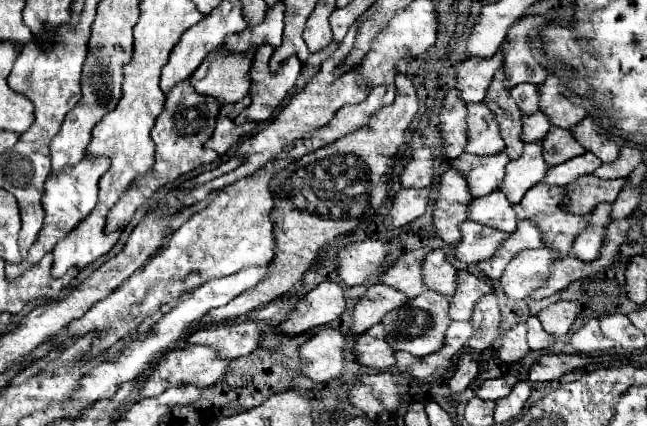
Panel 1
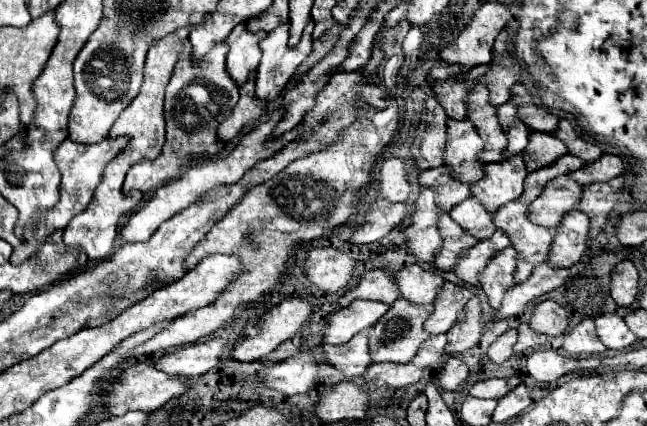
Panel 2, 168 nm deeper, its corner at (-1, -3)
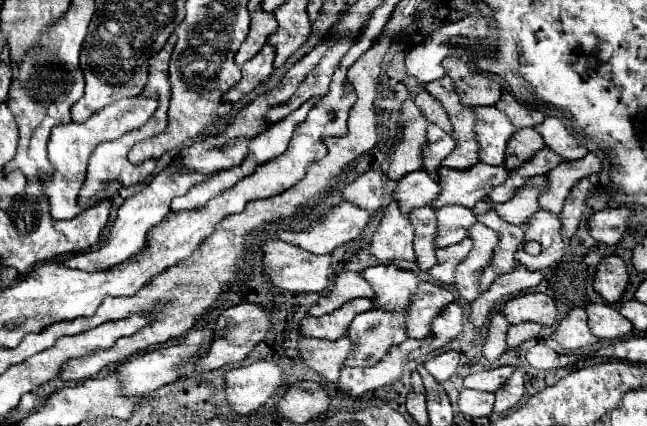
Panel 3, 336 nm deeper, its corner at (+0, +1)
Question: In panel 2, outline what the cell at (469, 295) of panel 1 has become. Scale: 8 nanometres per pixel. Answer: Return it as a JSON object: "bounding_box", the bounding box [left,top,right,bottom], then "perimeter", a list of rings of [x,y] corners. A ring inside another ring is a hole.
{"bounding_box":[424,281,474,335],"perimeter":[[[446,281],[444,283],[444,289],[436,297],[434,311],[430,313],[428,321],[424,323],[426,331],[430,331],[432,335],[446,333],[458,321],[460,311],[472,299],[472,295],[474,293],[468,287],[462,287],[462,285],[456,285],[456,283]]]}

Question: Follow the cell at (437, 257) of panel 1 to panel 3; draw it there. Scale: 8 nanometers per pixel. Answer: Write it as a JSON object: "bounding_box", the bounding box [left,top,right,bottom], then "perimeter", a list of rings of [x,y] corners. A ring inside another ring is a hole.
{"bounding_box":[359,265,417,309],"perimeter":[[[375,265],[359,275],[375,289],[375,309],[405,309],[409,295],[417,293],[417,277],[395,265]]]}

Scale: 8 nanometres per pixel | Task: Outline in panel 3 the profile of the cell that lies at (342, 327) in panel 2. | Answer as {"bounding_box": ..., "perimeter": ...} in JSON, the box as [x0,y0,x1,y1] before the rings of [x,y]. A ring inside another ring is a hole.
{"bounding_box":[299,299,373,339],"perimeter":[[[353,299],[345,303],[343,307],[335,309],[333,313],[327,313],[323,317],[305,317],[301,319],[299,333],[303,337],[319,337],[319,339],[339,339],[345,335],[349,323],[355,315],[363,311],[371,311],[373,301],[371,299]]]}

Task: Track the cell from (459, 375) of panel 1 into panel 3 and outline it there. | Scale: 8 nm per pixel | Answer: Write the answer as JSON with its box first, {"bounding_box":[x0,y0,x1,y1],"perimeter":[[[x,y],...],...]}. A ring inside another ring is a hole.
{"bounding_box":[423,351,459,383],"perimeter":[[[445,351],[445,353],[435,355],[433,359],[429,359],[429,361],[423,363],[423,367],[425,367],[439,383],[443,383],[445,379],[449,379],[449,377],[455,373],[457,365],[459,365],[459,353],[457,353],[457,351]]]}

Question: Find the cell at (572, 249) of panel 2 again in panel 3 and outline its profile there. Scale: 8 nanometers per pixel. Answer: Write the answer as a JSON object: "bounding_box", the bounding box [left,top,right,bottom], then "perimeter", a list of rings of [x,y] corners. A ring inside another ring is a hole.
{"bounding_box":[515,211,565,271],"perimeter":[[[545,211],[535,213],[535,217],[531,217],[529,225],[525,227],[523,243],[527,243],[527,241],[537,241],[541,245],[541,253],[537,257],[529,255],[529,253],[525,253],[523,245],[519,245],[519,249],[515,251],[515,261],[521,263],[525,269],[541,271],[541,269],[547,269],[553,263],[557,263],[565,253],[565,241],[561,239],[559,217],[545,213]]]}

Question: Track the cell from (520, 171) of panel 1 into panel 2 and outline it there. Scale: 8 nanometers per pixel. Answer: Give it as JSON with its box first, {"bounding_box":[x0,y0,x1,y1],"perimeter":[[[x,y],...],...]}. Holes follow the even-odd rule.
{"bounding_box":[472,153,528,211],"perimeter":[[[520,153],[502,163],[488,163],[484,177],[472,185],[472,195],[490,211],[496,211],[500,205],[516,201],[522,195],[526,175],[528,169]]]}

